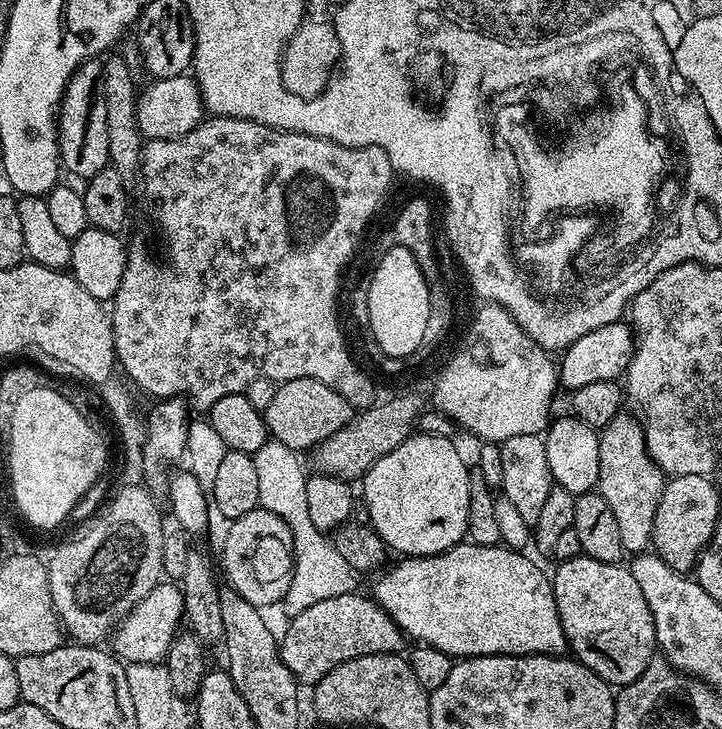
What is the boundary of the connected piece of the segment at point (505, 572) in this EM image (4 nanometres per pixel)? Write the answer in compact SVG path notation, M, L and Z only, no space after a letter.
M461 542L453 548L439 552L437 556L414 556L401 559L401 564L393 566L389 572L381 571L375 577L376 585L370 589L376 603L380 604L386 614L396 621L396 625L403 630L405 637L412 636L421 645L442 650L453 658L467 658L469 656L564 656L569 651L568 639L562 630L562 622L558 618L558 606L554 602L554 590L549 573L543 572L523 551L516 551L505 546L482 546L471 542Z

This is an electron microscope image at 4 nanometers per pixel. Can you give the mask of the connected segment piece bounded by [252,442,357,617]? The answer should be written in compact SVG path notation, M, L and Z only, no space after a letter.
M275 442L264 443L252 456L254 470L258 473L258 498L268 500L268 504L276 504L276 508L284 508L282 522L286 522L292 531L294 563L292 565L290 586L286 590L283 599L283 603L288 604L287 615L289 617L302 614L302 610L306 610L309 606L315 606L315 604L326 598L338 598L338 594L346 594L357 587L357 577L346 562L346 558L342 558L342 554L338 554L335 543L325 533L320 532L314 526L314 522L310 522L310 510L306 507L306 471L304 472L304 468L300 465L300 460L296 456L299 456L297 449L287 448Z

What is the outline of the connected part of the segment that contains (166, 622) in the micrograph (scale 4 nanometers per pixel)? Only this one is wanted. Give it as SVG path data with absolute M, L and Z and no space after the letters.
M161 582L146 594L115 625L111 651L128 664L158 664L167 657L172 639L178 635L184 615L184 593L172 582Z

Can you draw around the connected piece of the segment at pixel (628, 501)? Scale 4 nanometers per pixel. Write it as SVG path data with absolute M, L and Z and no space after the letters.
M621 414L612 419L604 428L599 429L598 442L598 491L602 498L606 498L606 506L614 512L614 522L618 522L618 530L622 537L625 553L635 554L649 551L654 530L654 514L658 510L658 502L662 498L662 490L666 477L660 468L650 458L648 447L644 441L644 429L635 415Z

